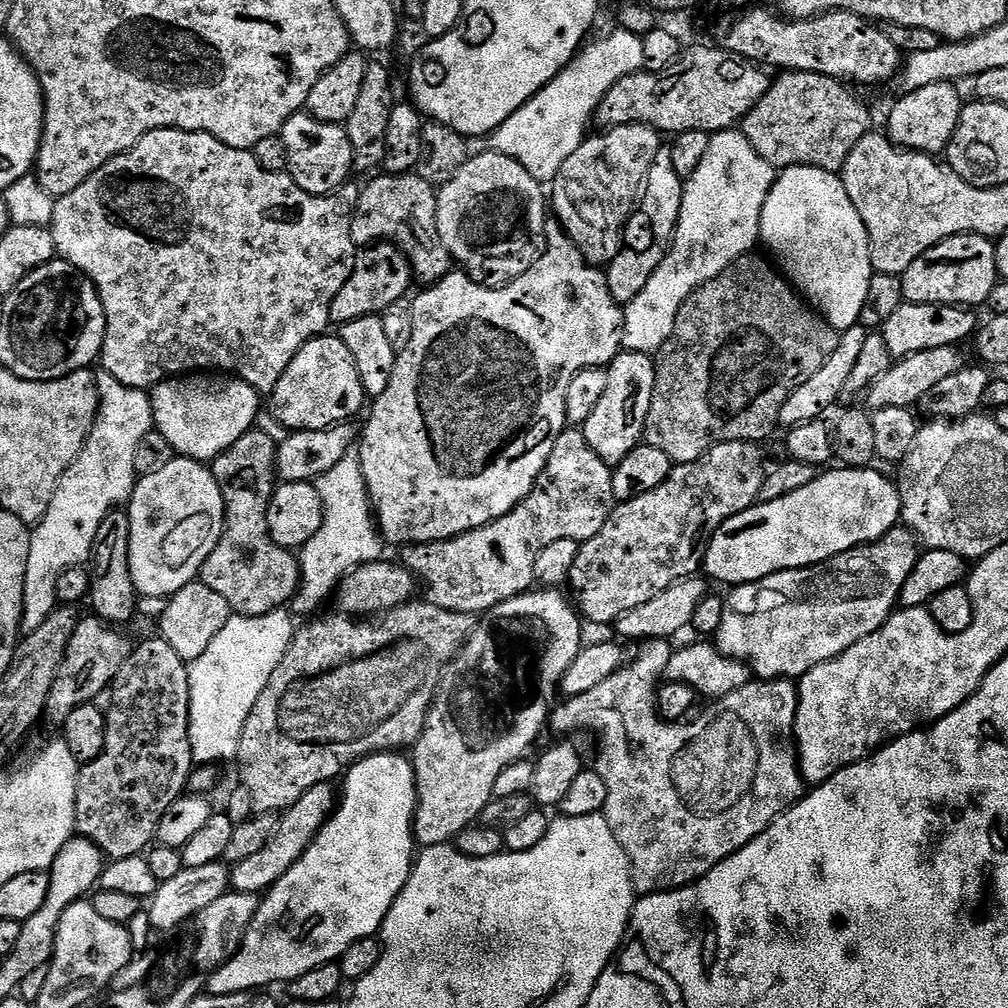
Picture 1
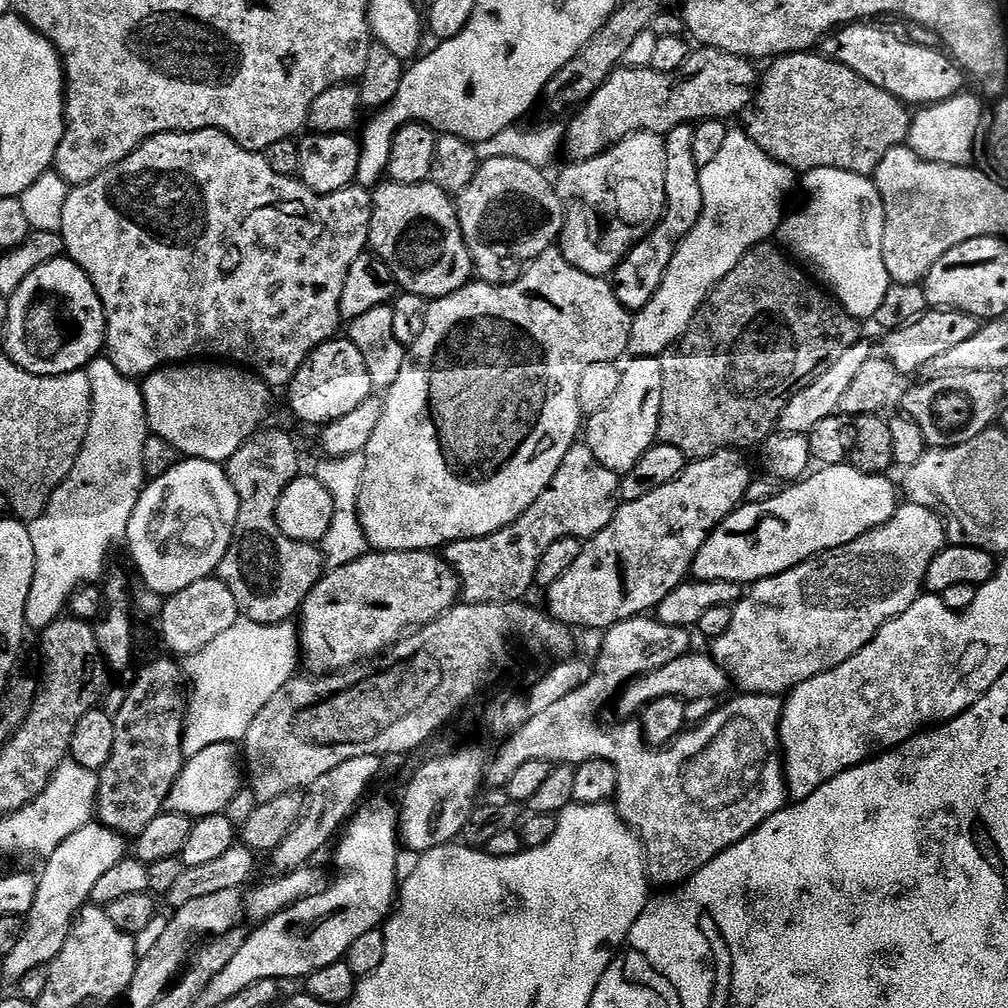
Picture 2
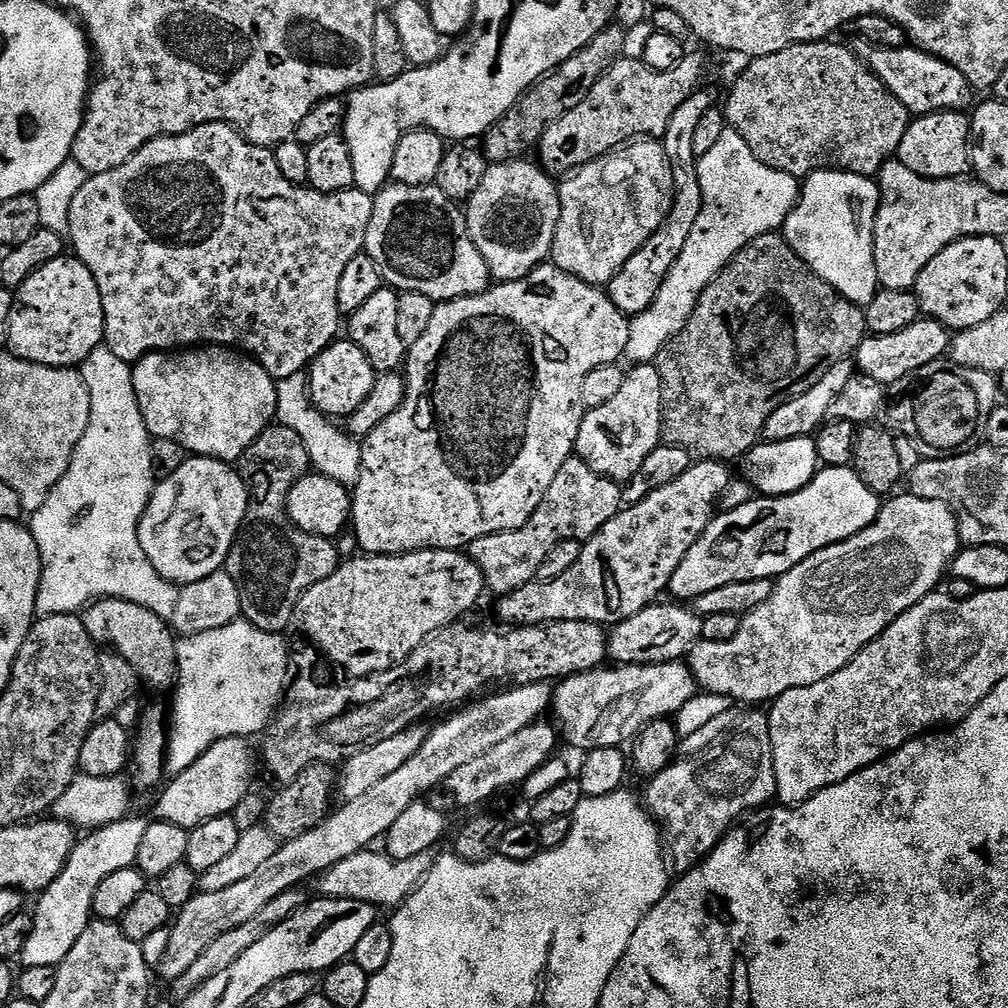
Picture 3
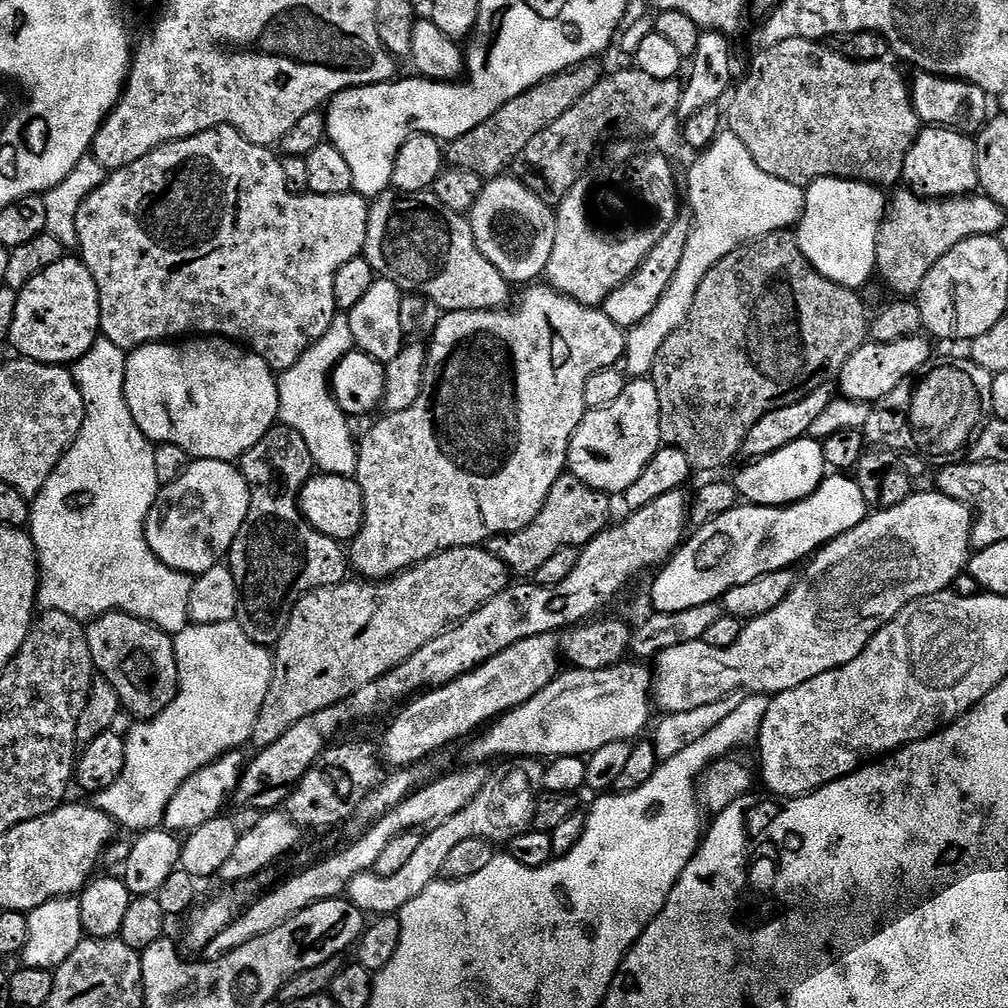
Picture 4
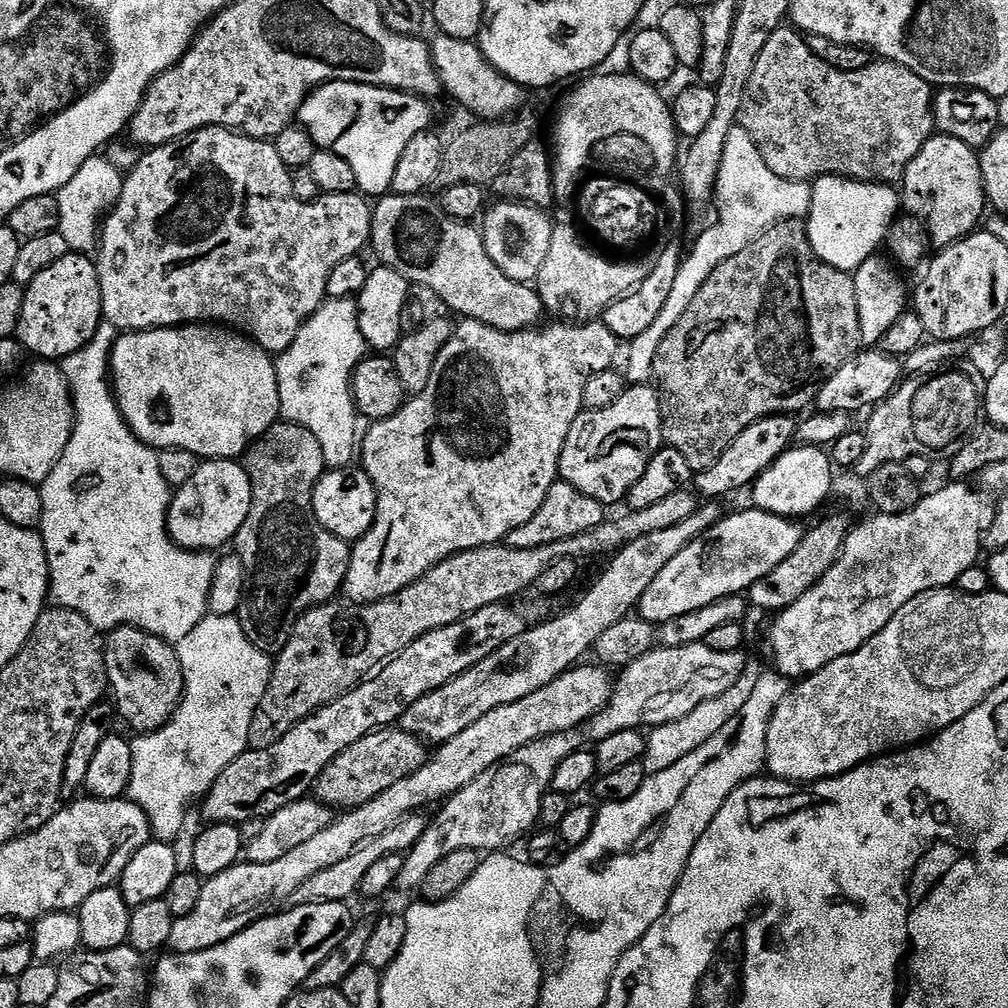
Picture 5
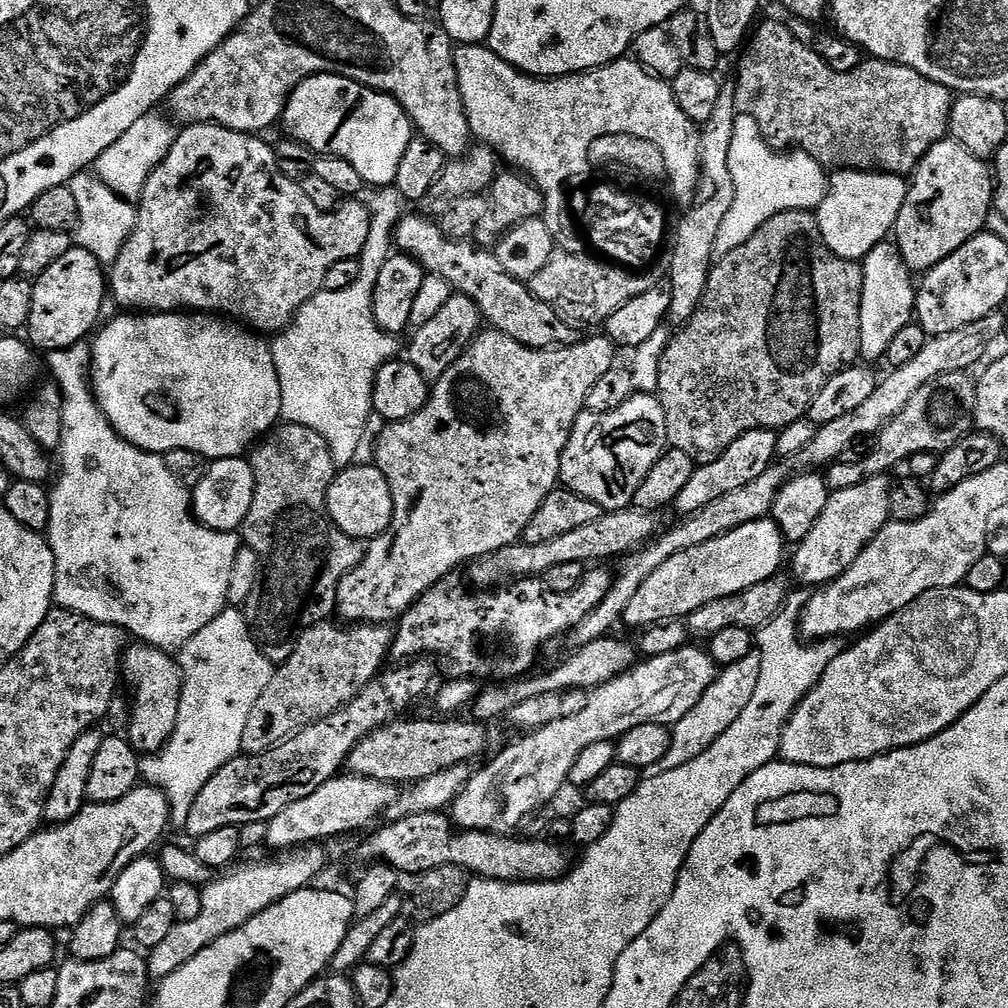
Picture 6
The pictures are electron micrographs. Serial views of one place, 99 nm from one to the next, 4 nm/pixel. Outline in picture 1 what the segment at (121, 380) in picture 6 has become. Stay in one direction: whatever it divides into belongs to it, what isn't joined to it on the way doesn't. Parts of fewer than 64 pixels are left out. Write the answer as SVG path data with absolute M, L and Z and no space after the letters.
M185 374L175 378L163 380L151 389L152 422L155 431L170 442L170 446L181 457L201 462L211 462L223 454L242 434L253 431L256 415L262 408L262 396L254 390L245 380L225 378L220 374Z

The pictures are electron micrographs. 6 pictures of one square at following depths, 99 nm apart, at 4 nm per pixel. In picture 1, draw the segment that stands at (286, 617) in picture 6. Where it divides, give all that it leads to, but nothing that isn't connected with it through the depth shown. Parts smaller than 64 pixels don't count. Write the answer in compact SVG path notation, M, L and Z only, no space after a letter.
M253 430L242 434L210 464L224 495L224 533L214 554L206 558L199 579L222 594L237 616L265 616L275 608L284 608L300 588L299 559L278 546L268 529L268 504L278 487L277 447L275 439Z

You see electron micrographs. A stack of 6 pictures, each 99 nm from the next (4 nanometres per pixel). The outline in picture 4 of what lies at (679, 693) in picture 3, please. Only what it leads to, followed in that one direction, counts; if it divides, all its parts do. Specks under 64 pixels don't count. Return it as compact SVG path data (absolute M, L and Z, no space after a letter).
M621 662L602 670L582 670L572 668L564 670L551 680L547 686L530 702L517 708L511 708L504 715L496 717L490 726L479 733L480 737L468 748L469 761L489 762L495 756L500 758L555 758L558 756L579 756L587 758L593 752L610 746L610 742L635 741L640 731L648 724L648 715L654 712L654 676L643 668L643 663Z

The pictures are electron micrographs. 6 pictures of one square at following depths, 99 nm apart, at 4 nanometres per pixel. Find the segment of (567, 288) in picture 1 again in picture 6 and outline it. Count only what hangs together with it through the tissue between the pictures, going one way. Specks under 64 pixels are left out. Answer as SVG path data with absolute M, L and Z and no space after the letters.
M495 330L481 331L472 341L471 346L442 373L439 380L431 385L426 406L408 420L398 420L384 426L380 437L376 440L374 463L378 471L386 478L394 500L392 524L381 536L377 536L367 545L360 565L350 570L346 578L342 578L336 591L336 612L338 616L341 616L339 619L352 626L357 624L391 625L399 621L419 596L430 591L440 580L449 579L453 575L451 572L459 564L466 563L467 565L469 562L479 560L481 556L489 556L492 552L517 543L523 537L530 518L538 514L538 506L542 506L542 502L558 486L560 459L572 433L572 427L576 424L581 412L585 411L588 392L594 387L594 382L598 382L598 378L602 378L602 374L606 374L617 363L616 355L618 355L616 345L604 334L592 336L589 340L588 337L581 339L580 343L570 344L567 348L541 350L522 346L514 342L514 338Z

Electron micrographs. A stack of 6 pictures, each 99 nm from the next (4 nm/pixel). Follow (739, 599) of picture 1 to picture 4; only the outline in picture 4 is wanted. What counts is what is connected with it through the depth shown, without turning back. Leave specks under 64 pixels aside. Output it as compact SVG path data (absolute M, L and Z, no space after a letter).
M938 490L931 491L913 491L912 495L906 498L906 502L902 502L898 506L890 506L889 508L881 508L873 511L871 514L865 516L861 524L854 526L854 530L843 532L841 536L834 538L829 544L824 545L823 548L819 549L807 561L806 567L808 569L804 573L802 571L799 573L797 582L790 590L788 597L778 606L774 606L774 610L770 610L770 614L762 614L757 620L747 621L744 624L744 629L738 638L738 642L734 642L734 646L715 648L714 646L706 646L703 640L695 640L694 642L686 642L685 644L675 644L674 646L670 646L670 650L661 652L654 660L654 664L656 664L656 668L654 667L655 707L664 714L684 712L718 702L725 696L740 689L743 689L748 694L775 694L785 692L786 690L794 690L798 686L802 686L802 682L810 682L810 678L818 678L818 674L826 674L830 670L846 666L846 662L854 662L854 658L858 658L858 654L862 654L864 647L872 641L872 635L878 630L882 630L910 602L914 602L923 596L938 594L939 592L951 589L954 580L965 571L970 559L970 553L973 551L972 522L974 512L967 504L958 502Z

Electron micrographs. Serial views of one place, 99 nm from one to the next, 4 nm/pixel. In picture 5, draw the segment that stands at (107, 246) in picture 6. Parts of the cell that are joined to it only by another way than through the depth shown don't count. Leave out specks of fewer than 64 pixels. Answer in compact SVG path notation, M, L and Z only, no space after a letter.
M102 154L91 156L78 168L78 173L60 188L56 197L59 202L58 231L66 239L68 248L76 254L87 255L93 253L99 243L99 229L105 214L115 207L121 192L124 189L124 176L121 169L114 166L112 160Z

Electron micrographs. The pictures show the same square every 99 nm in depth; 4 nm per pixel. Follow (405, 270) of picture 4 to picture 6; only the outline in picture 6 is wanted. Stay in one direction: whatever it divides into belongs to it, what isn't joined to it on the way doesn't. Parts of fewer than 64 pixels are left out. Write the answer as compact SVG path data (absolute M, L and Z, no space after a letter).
M405 214L396 223L394 244L403 255L417 260L430 276L440 276L449 284L453 293L465 296L478 306L481 317L488 320L493 329L518 342L527 348L551 350L567 348L570 344L580 343L582 336L578 334L547 300L537 300L531 287L525 281L515 280L506 270L502 270L502 262L498 262L495 251L485 250L475 243L463 240L450 240L440 231L435 219L419 214Z

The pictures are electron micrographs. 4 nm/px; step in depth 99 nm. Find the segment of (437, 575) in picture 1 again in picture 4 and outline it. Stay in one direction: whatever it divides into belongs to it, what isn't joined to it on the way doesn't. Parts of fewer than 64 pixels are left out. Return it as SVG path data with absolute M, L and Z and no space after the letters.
M562 475L556 479L554 486L550 486L550 494L546 494L546 502L542 510L538 510L534 522L517 532L491 537L486 544L488 552L501 560L513 577L535 577L538 566L543 566L556 551L563 548L581 549L609 527L613 517L612 504L608 500L611 500L609 493L586 486L582 478Z

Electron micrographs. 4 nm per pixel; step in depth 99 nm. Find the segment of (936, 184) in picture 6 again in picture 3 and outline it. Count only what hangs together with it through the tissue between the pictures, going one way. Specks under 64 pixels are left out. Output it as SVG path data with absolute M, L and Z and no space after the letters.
M963 111L931 112L929 116L917 116L905 127L904 136L900 139L898 159L906 166L906 170L914 170L914 174L925 176L927 180L950 180L960 178L970 168L970 120Z

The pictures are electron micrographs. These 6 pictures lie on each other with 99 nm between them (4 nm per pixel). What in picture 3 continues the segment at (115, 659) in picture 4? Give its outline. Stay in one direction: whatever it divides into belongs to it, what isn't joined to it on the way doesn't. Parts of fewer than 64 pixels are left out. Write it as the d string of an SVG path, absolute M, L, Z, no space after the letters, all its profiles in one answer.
M105 596L102 600L94 600L83 609L82 619L86 626L86 634L97 646L109 644L111 651L130 664L141 681L148 680L152 688L160 684L170 674L176 672L177 637L170 627L169 621L156 616L134 602L122 601L113 596Z

